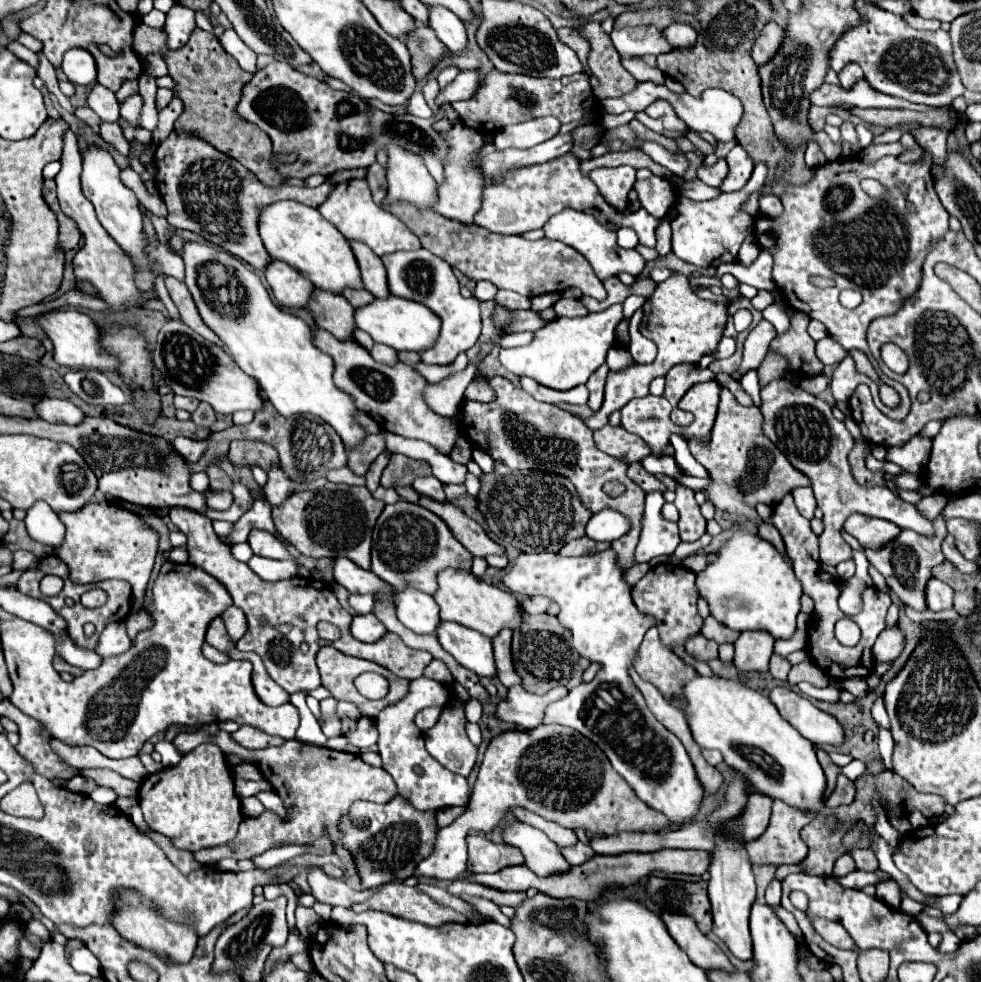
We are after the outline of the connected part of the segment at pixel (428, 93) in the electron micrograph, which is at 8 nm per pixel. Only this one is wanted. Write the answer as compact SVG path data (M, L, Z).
M428 78L426 80L426 84L424 84L424 88L422 88L422 94L424 94L424 98L426 98L426 102L428 102L428 106L432 108L432 112L436 114L438 112L438 104L436 104L436 96L438 96L438 82L436 82L436 78Z

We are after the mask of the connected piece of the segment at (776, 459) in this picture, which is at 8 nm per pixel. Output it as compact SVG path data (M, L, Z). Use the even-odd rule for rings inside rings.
M720 388L720 404L718 404L718 416L716 424L712 428L710 444L702 446L696 440L690 440L690 452L692 456L710 472L710 480L714 482L706 492L714 506L728 514L746 516L758 524L758 534L762 540L774 544L778 552L786 556L786 546L782 544L782 536L778 536L778 530L772 524L766 524L756 514L756 504L760 501L780 502L784 494L798 486L810 486L810 480L794 468L786 456L770 444L766 436L762 436L762 414L756 406L742 406L738 400L734 400L732 392L728 388Z

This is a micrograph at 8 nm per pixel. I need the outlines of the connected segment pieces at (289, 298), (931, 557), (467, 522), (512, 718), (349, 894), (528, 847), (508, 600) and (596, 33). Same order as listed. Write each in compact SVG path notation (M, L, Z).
M272 260L266 268L266 280L274 292L274 298L284 308L306 308L314 292L314 284L306 280L300 272L284 262Z
M944 520L934 522L936 534L934 536L918 536L912 530L902 530L898 534L898 538L894 538L890 544L886 544L882 550L874 552L866 548L866 558L870 560L870 564L886 578L886 584L890 590L894 590L894 594L900 598L900 602L908 608L914 608L918 612L926 612L926 580L930 580L930 570L932 566L940 564L944 560L944 554L940 550L940 544L946 536L946 526Z
M404 486L404 488L396 488L396 492L400 494L400 498L408 500L408 502L414 502L414 504L420 504L424 508L428 508L430 512L438 514L448 526L450 530L454 532L454 536L470 550L472 556L478 556L478 558L486 558L490 554L496 554L496 556L504 556L506 550L504 546L496 544L494 540L488 538L488 534L484 532L484 528L468 518L458 506L454 506L452 502L434 502L430 498L424 498L424 496L418 496L412 486Z
M558 686L548 694L530 694L524 688L510 688L508 698L502 700L496 708L496 716L504 722L510 722L518 728L532 730L542 724L542 716L548 704L564 698L568 694L566 686Z
M312 868L308 872L308 882L312 886L312 896L316 896L318 902L326 902L326 904L332 904L332 906L344 906L344 908L350 908L352 902L356 902L356 900L358 902L360 900L368 900L374 892L378 892L380 888L385 886L354 892L348 884L326 876L320 868Z
M514 822L514 824L504 826L502 834L504 834L506 844L522 850L526 858L526 866L534 874L546 878L552 874L570 872L572 864L566 864L558 846L550 838L546 838L538 828L530 824Z
M442 570L438 574L438 592L434 600L440 606L440 618L472 628L488 638L494 638L502 628L516 630L522 624L522 608L512 592L500 590L492 584L486 584L482 578L476 578L472 572L464 570Z
M588 22L584 28L578 28L578 32L590 40L592 50L588 56L588 66L592 74L600 80L600 88L596 90L596 98L604 100L610 96L624 96L636 88L634 76L626 72L620 64L620 56L614 50L610 36L600 30L600 24Z

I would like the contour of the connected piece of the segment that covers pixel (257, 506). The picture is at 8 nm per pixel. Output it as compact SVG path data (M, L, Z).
M256 500L252 510L248 510L236 524L234 524L234 530L228 538L228 544L238 544L238 542L246 542L248 540L248 534L252 528L262 528L262 530L268 530L268 532L276 532L274 524L272 524L272 518L270 518L270 504L268 502L262 502L262 500Z

